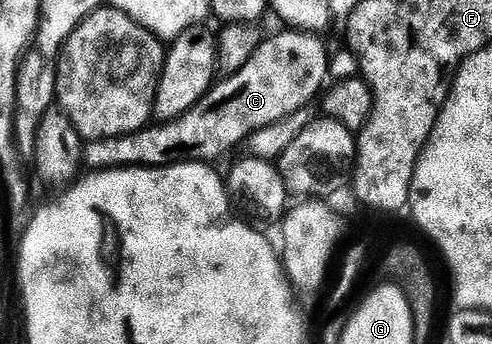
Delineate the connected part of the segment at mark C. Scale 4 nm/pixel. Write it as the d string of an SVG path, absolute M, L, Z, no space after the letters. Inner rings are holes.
M295 28L281 29L281 34L265 37L264 42L258 48L258 52L254 52L254 56L250 56L250 60L246 60L246 64L236 74L229 74L223 80L217 81L212 89L205 94L202 100L198 100L198 104L194 104L185 114L180 114L176 118L163 124L149 124L142 130L136 131L134 134L123 134L117 138L103 138L101 142L85 141L82 146L82 162L87 169L92 172L102 170L114 170L117 168L155 168L157 166L171 166L181 162L202 162L205 164L215 163L215 158L223 156L227 150L235 148L239 142L247 143L253 134L258 133L262 128L266 128L270 124L274 124L278 120L282 120L286 116L290 116L294 112L305 109L309 105L308 101L319 92L325 89L324 81L328 78L328 50L324 47L324 42L319 33L309 32L307 30L298 30Z

